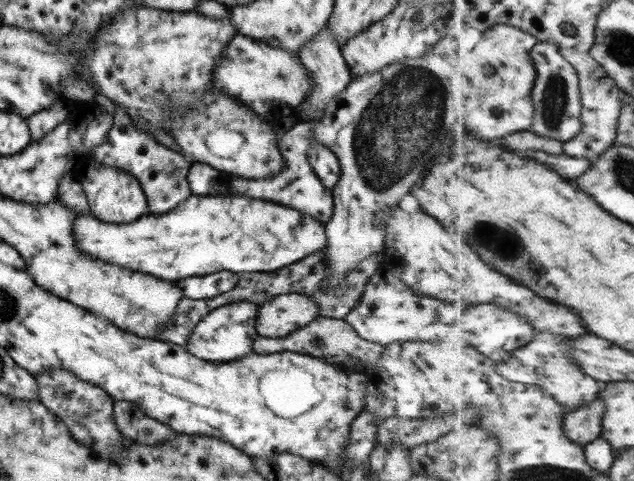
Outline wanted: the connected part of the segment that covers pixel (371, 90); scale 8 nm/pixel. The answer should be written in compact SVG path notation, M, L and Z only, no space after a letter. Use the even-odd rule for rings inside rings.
M432 50L426 52L419 58L404 58L399 62L388 64L372 72L371 74L364 74L363 76L353 76L353 78L347 83L347 86L331 99L331 102L326 106L317 122L313 121L301 121L296 122L283 136L277 139L277 148L282 156L283 165L279 166L279 173L275 175L269 175L269 179L245 179L236 175L228 175L225 172L214 170L209 165L203 163L193 163L190 165L187 172L187 184L189 186L190 195L213 195L223 196L224 194L235 194L238 196L248 197L249 199L257 198L257 200L267 200L269 203L275 203L277 205L285 206L291 209L298 210L305 215L309 215L311 218L317 220L317 222L323 224L323 229L326 235L326 246L324 251L324 262L326 262L326 272L328 275L320 282L322 288L328 288L328 286L344 286L347 285L348 273L351 270L356 269L356 264L361 262L364 258L367 258L370 254L379 253L383 250L383 235L385 235L385 224L377 224L378 216L382 216L384 212L388 212L389 209L399 209L399 201L403 200L403 196L411 193L411 189L415 187L415 184L419 183L423 172L427 172L427 168L431 166L431 160L435 158L435 152L439 152L439 132L443 132L443 128L447 128L447 120L449 120L449 126L455 124L453 120L457 118L455 116L455 99L449 92L449 86L469 86L469 78L465 76L457 76L457 72L453 72L453 68L449 64L443 64L442 56L439 53L435 53ZM312 142L318 142L325 148L328 148L336 157L340 168L339 178L335 187L331 190L327 190L314 172L311 170L311 165L307 164L308 146Z

